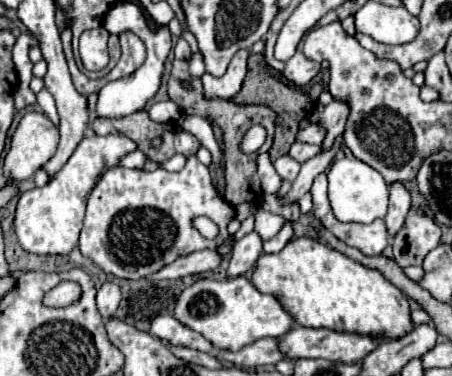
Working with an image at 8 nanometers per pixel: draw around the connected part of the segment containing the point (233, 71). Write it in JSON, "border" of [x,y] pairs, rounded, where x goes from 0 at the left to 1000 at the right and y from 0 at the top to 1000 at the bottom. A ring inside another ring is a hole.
{"border":[[[527,136],[500,194],[491,205],[473,205],[465,194],[447,199],[451,215],[451,242],[456,253],[478,253],[478,258],[518,258],[531,247],[535,215],[544,205],[544,157],[549,157],[549,136]]]}

